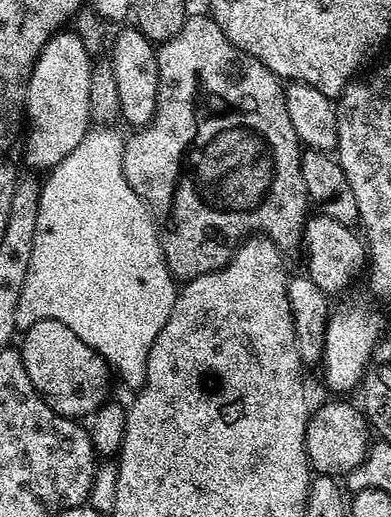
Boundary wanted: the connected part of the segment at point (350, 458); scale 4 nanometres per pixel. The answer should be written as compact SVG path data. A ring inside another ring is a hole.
M330 400L315 409L306 429L306 455L314 474L345 476L351 474L364 461L372 445L372 430L365 414L357 405L349 406L346 400Z

